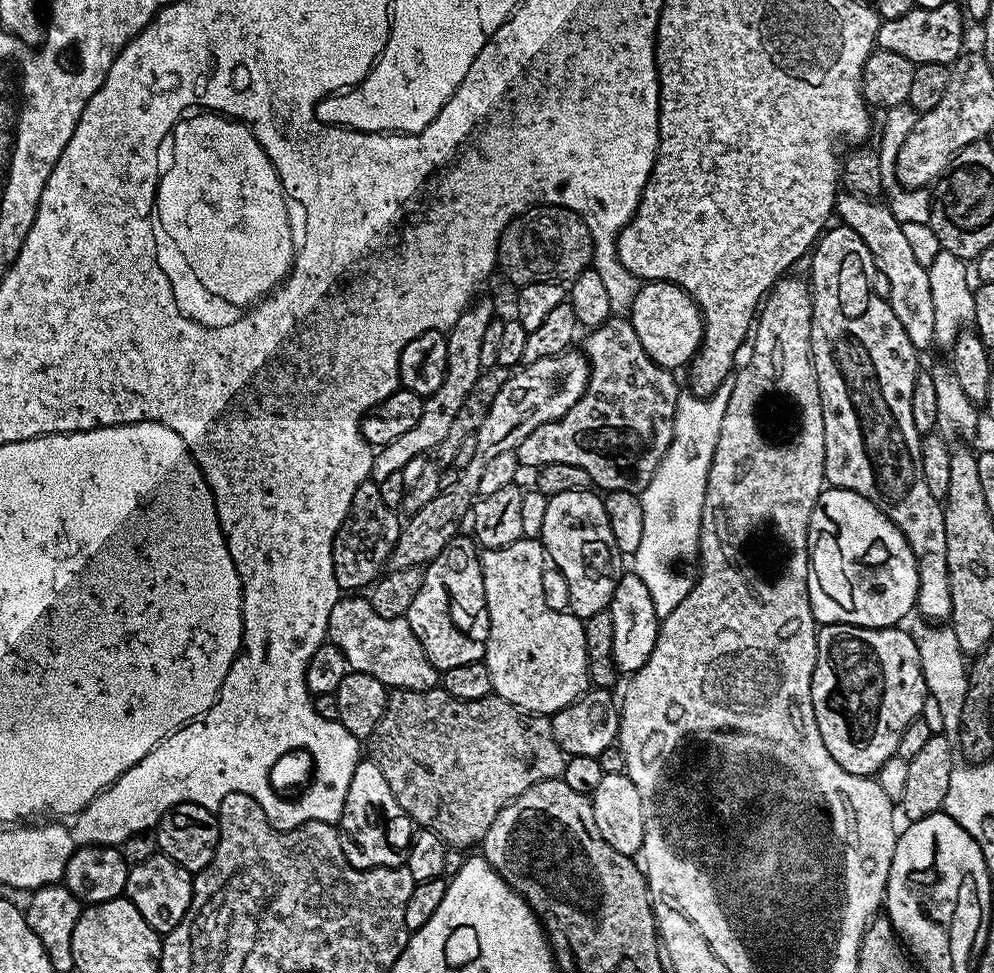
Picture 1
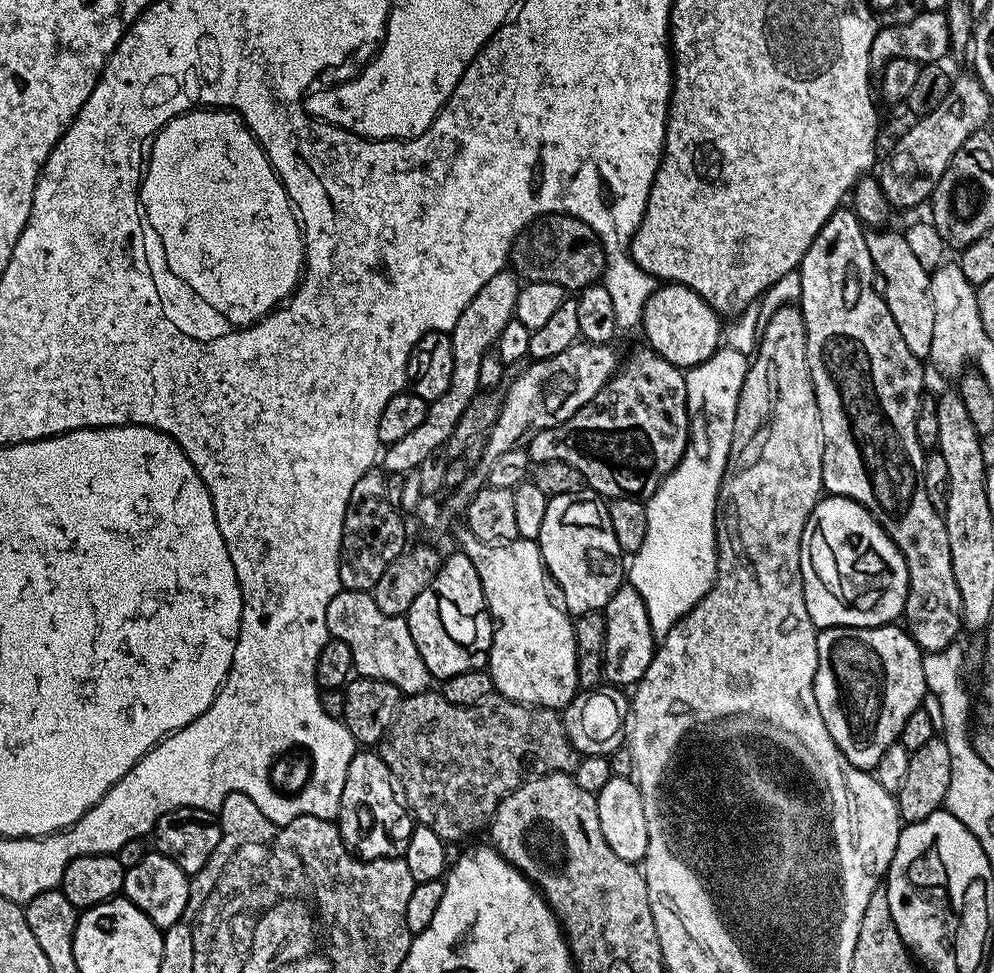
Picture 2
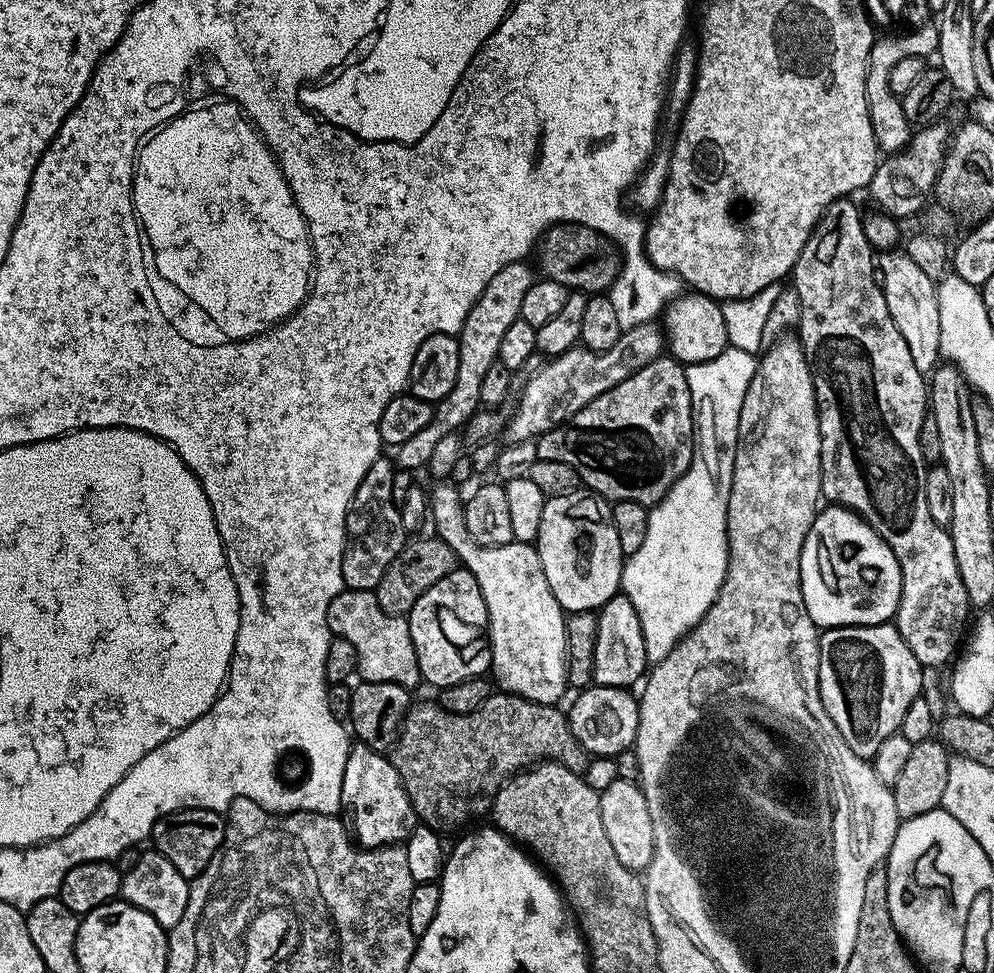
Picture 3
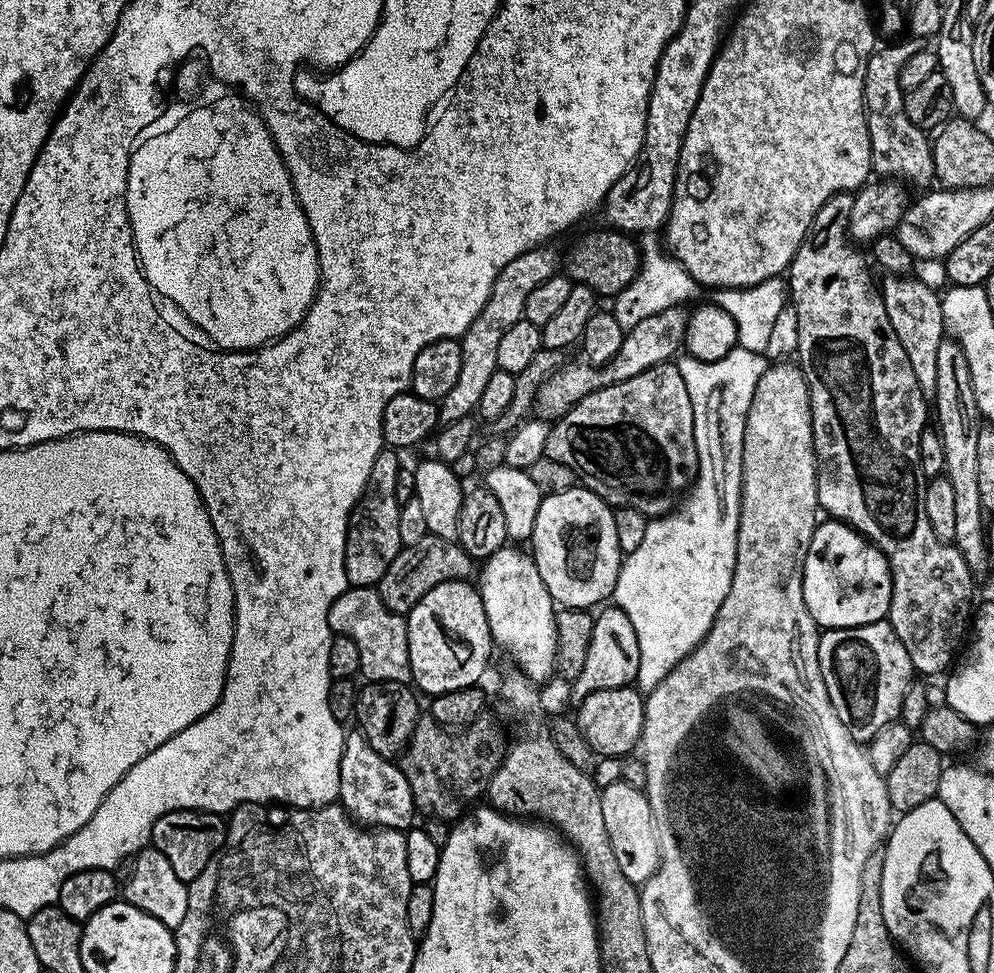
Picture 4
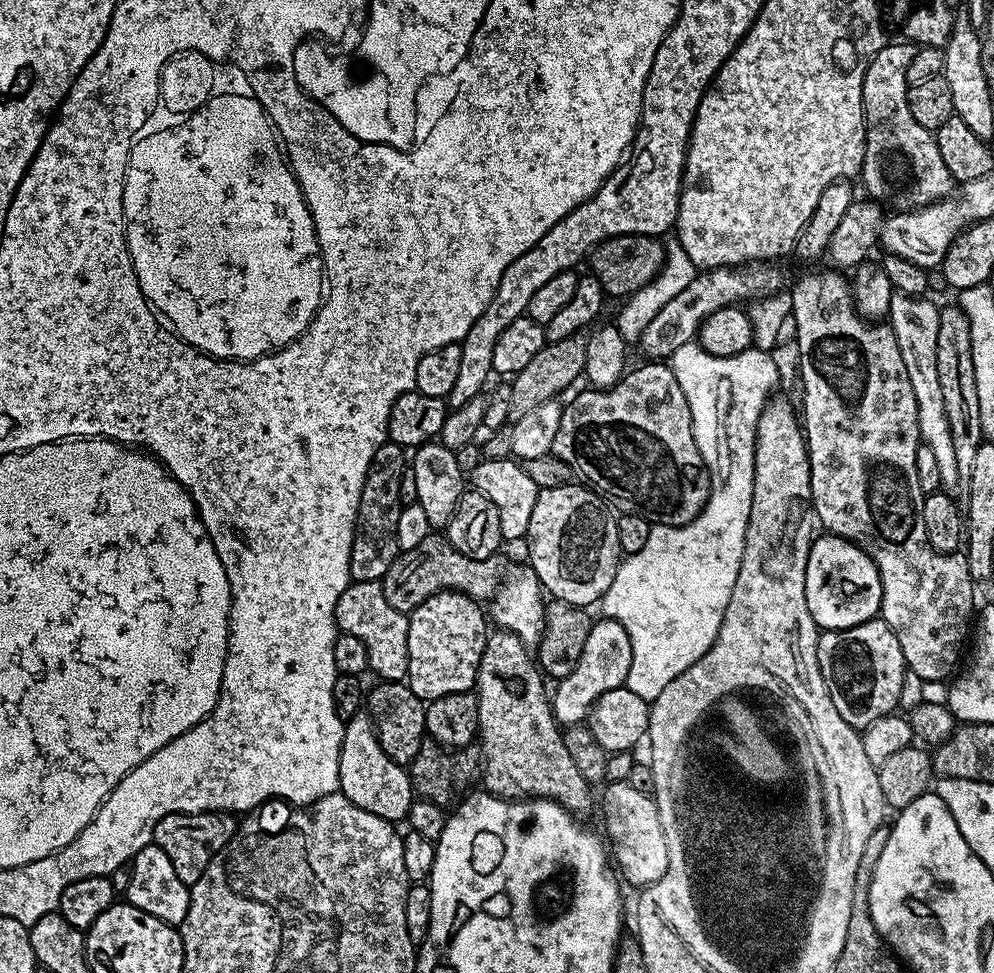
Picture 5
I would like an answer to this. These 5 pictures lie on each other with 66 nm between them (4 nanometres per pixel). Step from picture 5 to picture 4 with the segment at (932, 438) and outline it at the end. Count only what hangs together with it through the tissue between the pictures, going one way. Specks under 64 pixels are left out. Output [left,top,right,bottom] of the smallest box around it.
[880,274,946,398]

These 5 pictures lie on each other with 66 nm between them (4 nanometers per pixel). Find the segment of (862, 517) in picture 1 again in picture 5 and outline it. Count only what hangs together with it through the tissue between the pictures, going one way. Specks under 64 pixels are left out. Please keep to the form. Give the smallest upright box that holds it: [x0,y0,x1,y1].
[806,534,882,630]

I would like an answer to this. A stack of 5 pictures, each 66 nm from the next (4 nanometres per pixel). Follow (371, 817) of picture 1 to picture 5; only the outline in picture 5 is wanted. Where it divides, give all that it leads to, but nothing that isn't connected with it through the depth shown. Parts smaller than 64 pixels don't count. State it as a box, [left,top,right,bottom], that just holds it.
[338,710,414,822]

